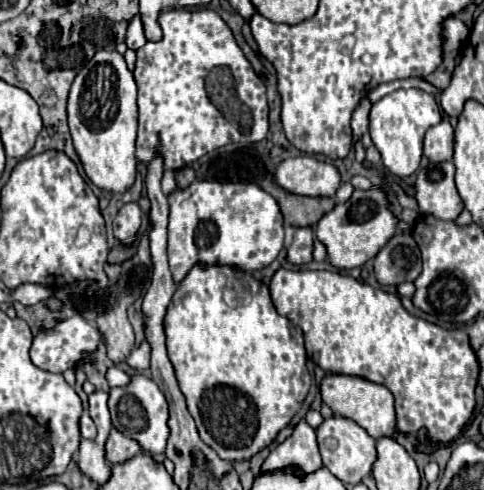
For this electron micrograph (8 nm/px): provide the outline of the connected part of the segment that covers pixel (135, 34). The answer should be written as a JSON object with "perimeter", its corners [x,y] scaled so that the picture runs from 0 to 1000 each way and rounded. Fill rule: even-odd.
{"perimeter":[[[279,33],[279,37],[271,41],[271,49],[267,49],[267,65],[262,65],[258,90],[262,90],[262,98],[271,98],[271,102],[287,102],[300,86],[304,86],[304,82],[300,82],[300,69],[295,69],[295,49],[291,49],[287,33]]]}

